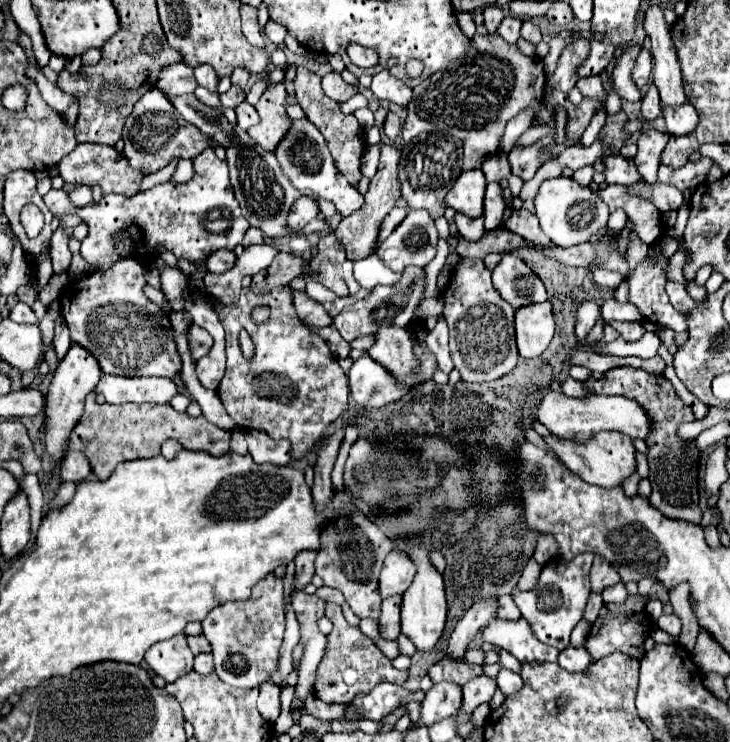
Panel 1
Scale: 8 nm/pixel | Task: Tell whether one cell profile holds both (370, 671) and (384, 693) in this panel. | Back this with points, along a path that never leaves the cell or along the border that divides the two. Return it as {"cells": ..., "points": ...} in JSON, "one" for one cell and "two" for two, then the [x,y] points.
{"cells":"two","points":[[347,705],[350,704],[350,701],[353,701],[353,698],[355,698],[357,694],[370,692],[379,684],[393,683],[402,685]]}

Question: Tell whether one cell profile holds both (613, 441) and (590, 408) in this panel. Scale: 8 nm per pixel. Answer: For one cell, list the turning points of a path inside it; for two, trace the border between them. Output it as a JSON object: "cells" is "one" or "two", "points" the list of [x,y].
{"cells":"two","points":[[553,434],[562,439],[584,442],[597,435],[597,432],[600,431],[619,431],[630,436],[632,439]]}

